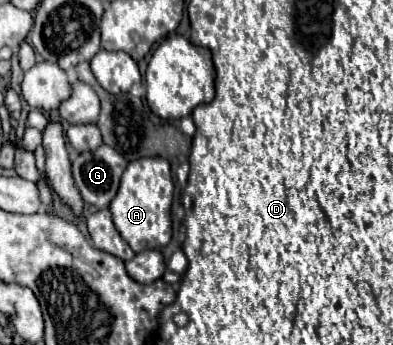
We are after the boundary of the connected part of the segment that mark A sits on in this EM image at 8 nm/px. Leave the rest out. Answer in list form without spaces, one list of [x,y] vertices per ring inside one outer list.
[[[144,157],[144,159],[132,161],[126,167],[122,181],[120,181],[118,195],[110,203],[110,211],[112,211],[116,229],[136,253],[144,249],[160,249],[170,243],[172,239],[172,219],[170,219],[172,195],[174,195],[174,181],[172,181],[170,163],[166,159]]]

